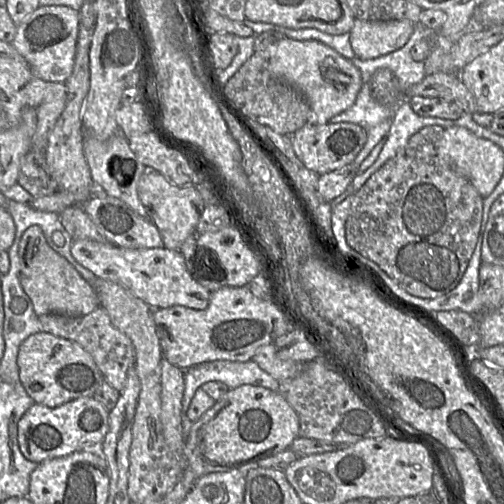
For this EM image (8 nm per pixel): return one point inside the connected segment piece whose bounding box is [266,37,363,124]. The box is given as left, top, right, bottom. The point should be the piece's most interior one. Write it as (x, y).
(330, 83)

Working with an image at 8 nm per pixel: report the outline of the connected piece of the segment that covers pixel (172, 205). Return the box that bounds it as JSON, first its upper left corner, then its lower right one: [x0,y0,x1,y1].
[137,169,205,250]

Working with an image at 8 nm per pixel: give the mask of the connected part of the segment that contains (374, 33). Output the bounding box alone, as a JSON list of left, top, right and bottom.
[350,18,415,60]

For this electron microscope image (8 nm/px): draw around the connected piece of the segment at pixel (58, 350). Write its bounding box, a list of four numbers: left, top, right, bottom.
[17,332,104,408]

